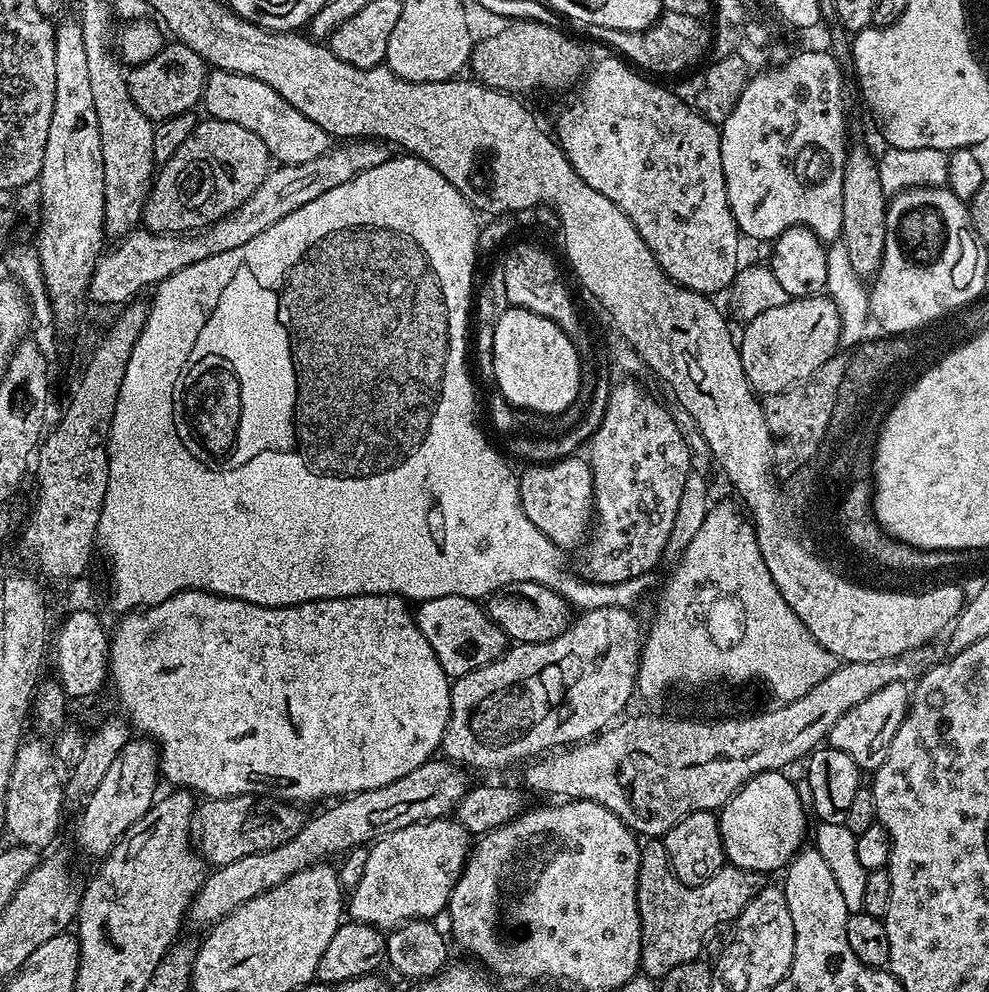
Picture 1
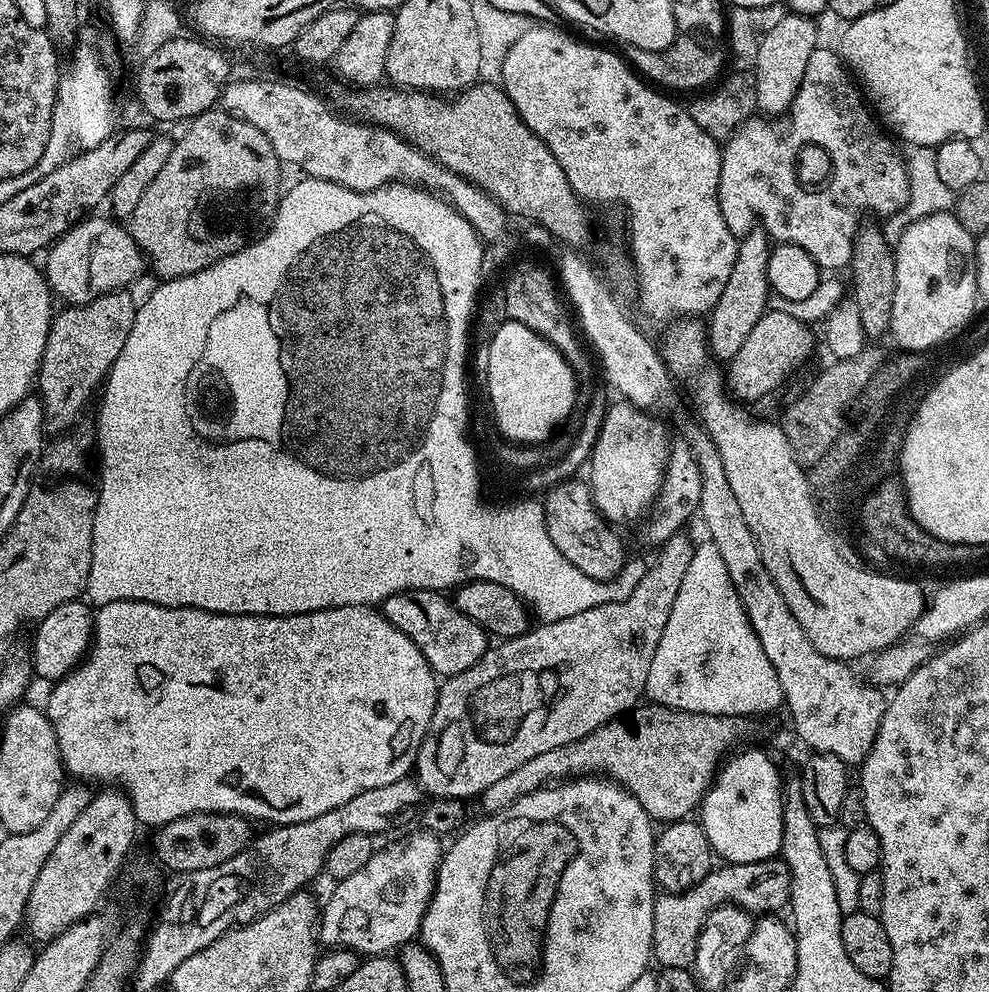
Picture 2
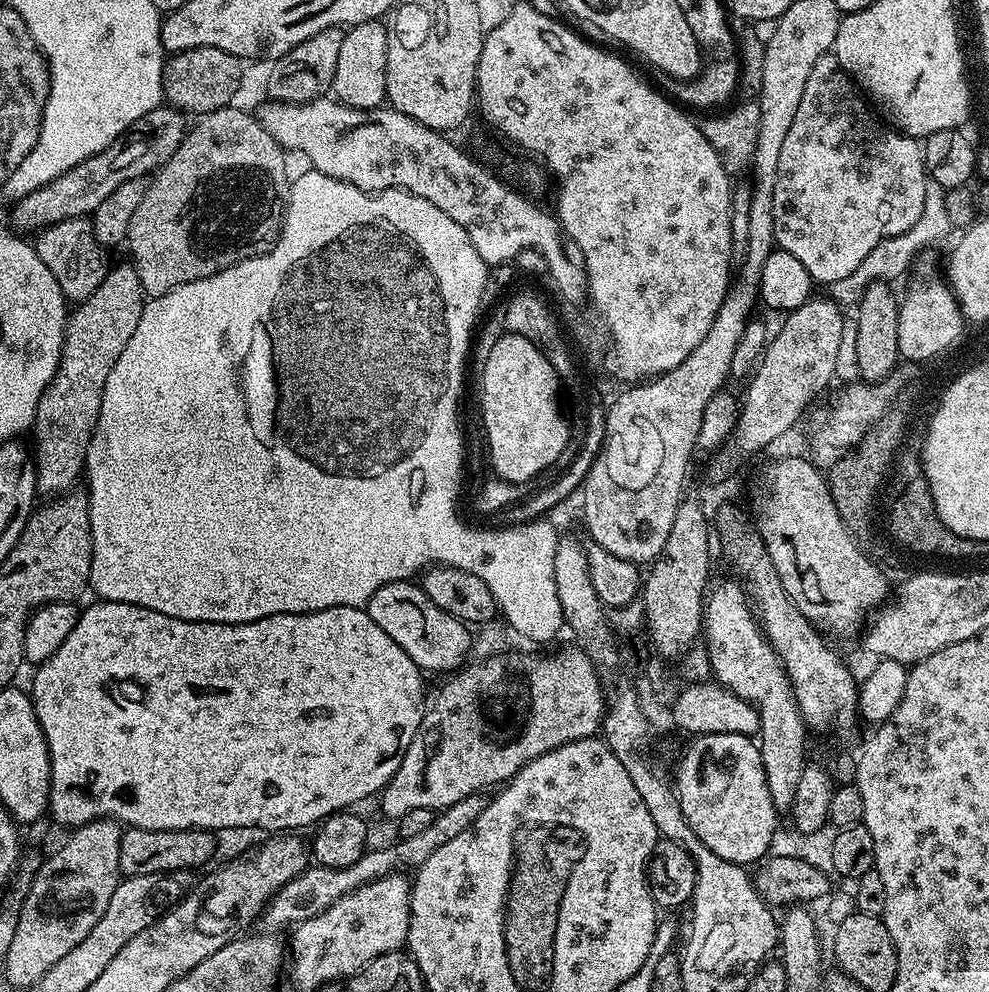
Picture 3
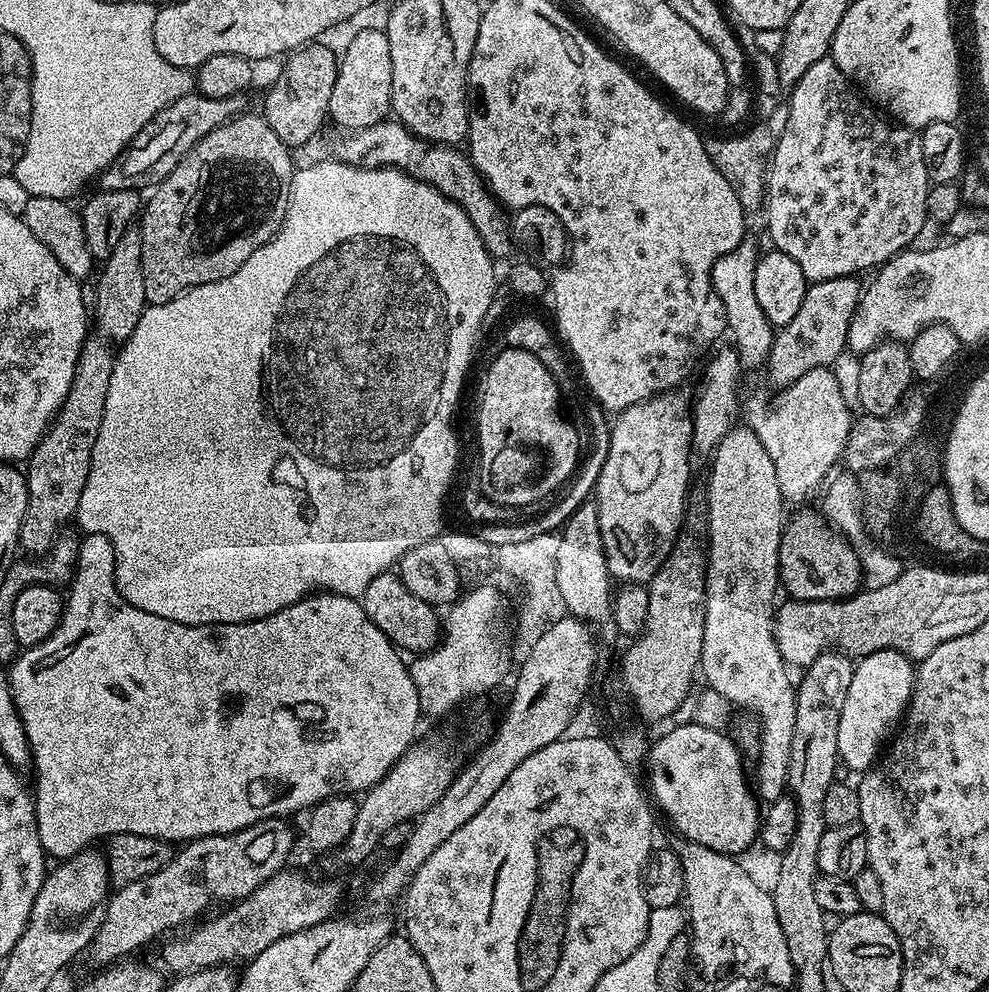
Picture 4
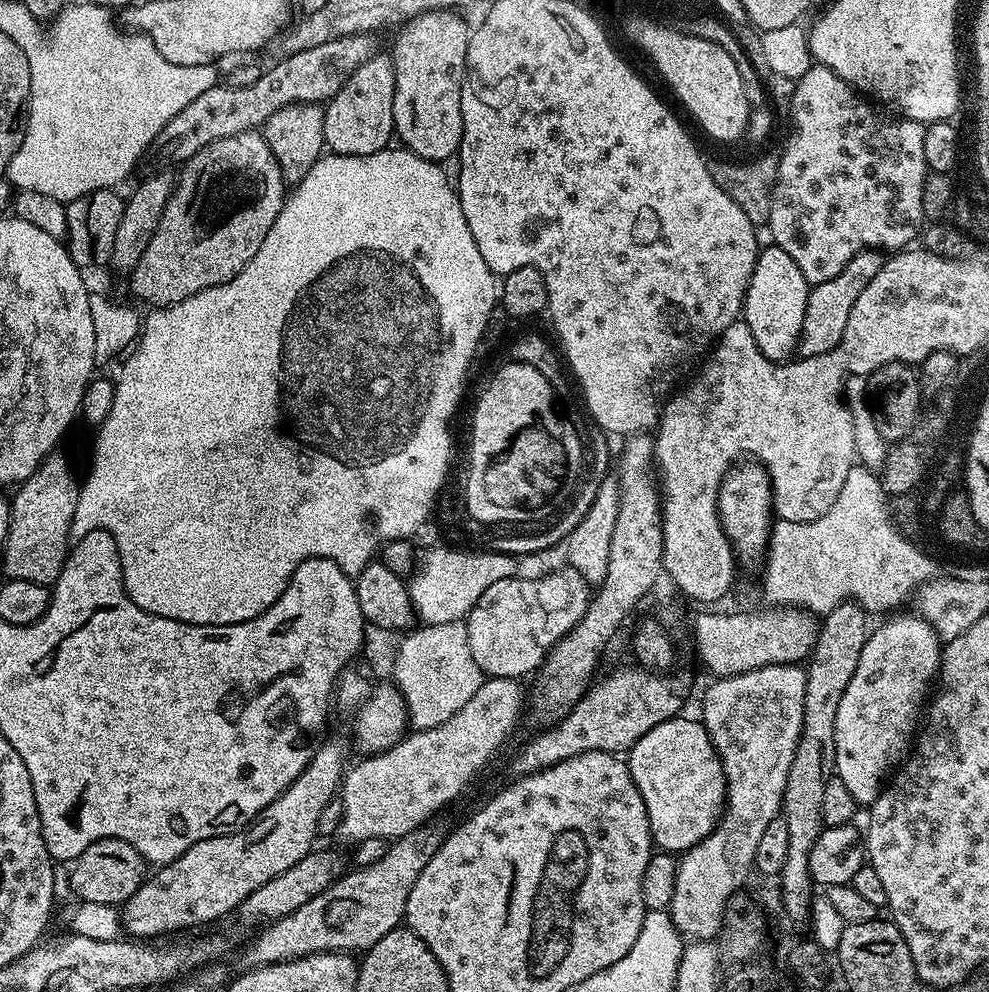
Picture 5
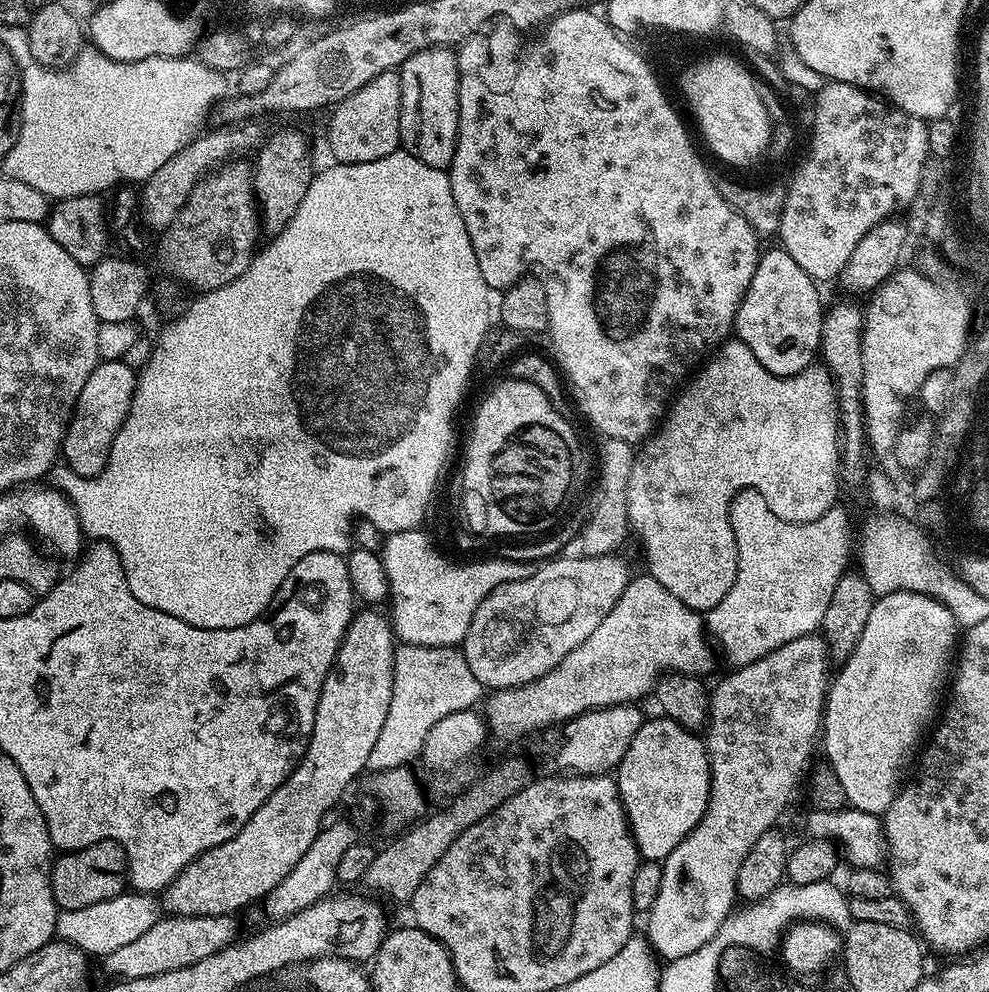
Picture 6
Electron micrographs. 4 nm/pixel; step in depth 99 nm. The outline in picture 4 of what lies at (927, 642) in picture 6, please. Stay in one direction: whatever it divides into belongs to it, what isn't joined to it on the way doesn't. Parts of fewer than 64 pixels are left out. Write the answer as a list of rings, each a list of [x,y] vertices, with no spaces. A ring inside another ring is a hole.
[[[893,648],[859,657],[855,665],[854,678],[850,678],[850,690],[846,690],[846,702],[842,706],[842,718],[838,718],[838,760],[855,774],[863,774],[876,763],[898,721],[908,711],[916,669],[913,661]]]

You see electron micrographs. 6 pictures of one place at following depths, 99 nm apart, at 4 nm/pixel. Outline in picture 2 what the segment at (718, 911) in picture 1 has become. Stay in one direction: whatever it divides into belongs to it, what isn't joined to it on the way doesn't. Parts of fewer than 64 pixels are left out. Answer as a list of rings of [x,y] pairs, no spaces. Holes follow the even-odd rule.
[[[782,858],[763,860],[762,862],[742,862],[741,864],[725,863],[709,872],[701,884],[694,885],[685,892],[664,892],[657,895],[656,905],[654,906],[654,942],[652,951],[655,963],[664,970],[688,970],[695,965],[696,947],[702,926],[706,918],[716,908],[725,906],[735,906],[743,908],[749,914],[776,914],[781,910],[787,909],[792,898],[792,872],[786,866]]]

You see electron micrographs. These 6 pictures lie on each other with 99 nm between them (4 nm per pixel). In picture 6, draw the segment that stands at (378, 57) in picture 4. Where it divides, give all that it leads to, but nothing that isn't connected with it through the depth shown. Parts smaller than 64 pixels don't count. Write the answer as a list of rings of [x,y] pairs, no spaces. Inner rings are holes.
[[[399,71],[387,72],[386,74],[378,74],[376,78],[370,78],[370,82],[366,82],[366,86],[362,86],[362,90],[354,90],[354,94],[350,94],[350,98],[346,98],[341,104],[335,105],[331,109],[332,117],[328,120],[328,148],[332,151],[332,160],[337,164],[357,164],[358,162],[375,162],[377,158],[386,158],[386,154],[394,154],[401,147],[400,142],[400,107],[402,106],[402,86],[400,85]]]

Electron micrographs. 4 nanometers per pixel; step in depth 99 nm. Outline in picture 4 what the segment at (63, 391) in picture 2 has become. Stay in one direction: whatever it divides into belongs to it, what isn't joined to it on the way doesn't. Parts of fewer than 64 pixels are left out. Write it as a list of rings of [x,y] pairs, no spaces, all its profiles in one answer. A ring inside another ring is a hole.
[[[139,227],[127,228],[118,238],[118,246],[110,250],[110,258],[103,261],[100,281],[96,284],[96,308],[94,304],[94,331],[85,340],[78,366],[74,370],[74,382],[70,382],[70,394],[66,394],[66,402],[58,410],[58,414],[48,425],[44,437],[26,461],[28,478],[28,497],[26,498],[26,514],[24,525],[20,527],[19,547],[25,548],[28,554],[43,554],[50,551],[58,539],[60,527],[67,520],[71,521],[78,510],[78,502],[82,498],[82,490],[86,490],[86,478],[90,474],[90,458],[94,450],[94,442],[98,438],[98,430],[102,430],[102,418],[106,410],[106,390],[110,390],[110,374],[116,361],[114,346],[119,346],[130,338],[134,326],[138,326],[138,318],[144,313],[148,304],[146,298],[146,282],[142,282],[142,246],[140,245]]]

